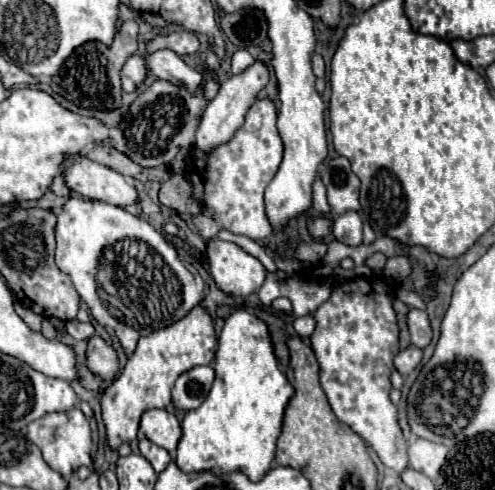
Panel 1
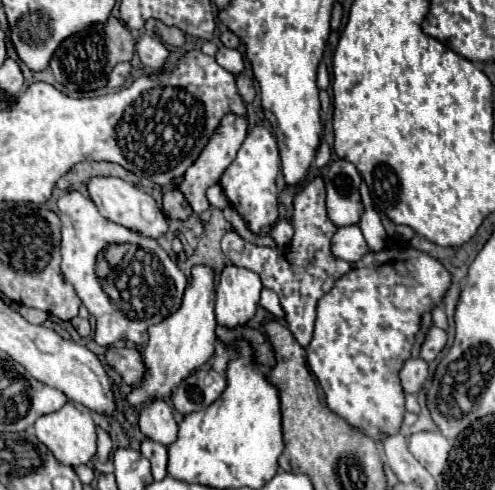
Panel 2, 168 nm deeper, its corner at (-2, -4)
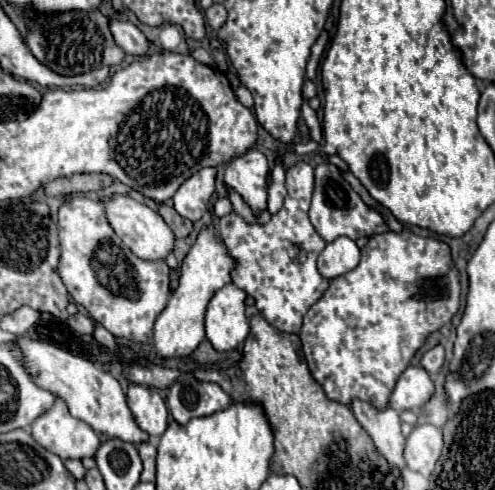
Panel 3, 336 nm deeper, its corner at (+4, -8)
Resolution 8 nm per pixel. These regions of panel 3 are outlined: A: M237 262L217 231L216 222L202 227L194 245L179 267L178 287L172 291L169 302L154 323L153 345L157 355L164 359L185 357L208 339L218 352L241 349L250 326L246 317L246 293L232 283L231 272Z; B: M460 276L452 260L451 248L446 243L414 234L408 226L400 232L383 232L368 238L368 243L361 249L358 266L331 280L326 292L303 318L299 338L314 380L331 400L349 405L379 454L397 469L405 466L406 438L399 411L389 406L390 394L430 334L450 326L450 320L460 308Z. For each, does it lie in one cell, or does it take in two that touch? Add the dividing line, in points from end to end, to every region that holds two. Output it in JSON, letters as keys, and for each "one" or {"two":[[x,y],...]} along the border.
{"A":{"two":[[231,283],[226,283],[218,289],[207,303],[203,319],[205,338]]},"B":{"two":[[349,405],[349,401],[354,396],[368,400],[376,407],[382,408],[388,405]]}}

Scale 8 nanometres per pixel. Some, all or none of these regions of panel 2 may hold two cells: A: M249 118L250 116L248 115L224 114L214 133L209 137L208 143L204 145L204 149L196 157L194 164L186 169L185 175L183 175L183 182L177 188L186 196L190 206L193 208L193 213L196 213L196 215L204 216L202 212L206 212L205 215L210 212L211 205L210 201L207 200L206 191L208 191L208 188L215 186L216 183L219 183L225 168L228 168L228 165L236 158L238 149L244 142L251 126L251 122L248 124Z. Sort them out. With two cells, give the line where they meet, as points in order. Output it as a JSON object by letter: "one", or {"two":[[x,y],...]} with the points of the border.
{"A":"one"}

